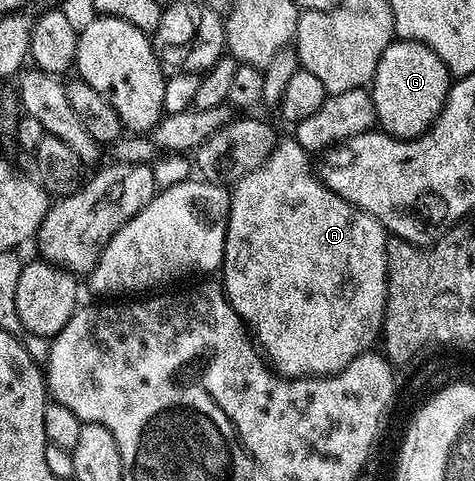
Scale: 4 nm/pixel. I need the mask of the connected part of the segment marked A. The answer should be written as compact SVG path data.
M281 137L281 138L278 138L278 140L277 140L277 144L276 144L276 145L275 145L275 149L274 149L274 150L273 150L273 152L272 152L272 153L271 153L271 157L267 157L267 161L266 161L266 162L265 162L265 164L263 164L263 165L262 165L262 166L261 166L261 167L260 167L260 168L259 168L259 169L255 169L255 170L254 170L254 171L252 171L252 172L251 172L251 173L247 173L247 177L243 177L243 178L242 178L242 179L241 179L241 180L240 180L240 181L238 181L238 183L235 183L235 184L232 184L232 187L231 187L231 194L230 194L230 197L229 197L229 220L228 220L228 221L227 221L227 233L226 233L226 234L225 234L225 262L224 262L224 263L222 263L222 264L221 264L221 266L220 266L220 268L219 268L219 279L220 279L220 282L221 282L221 283L222 283L222 284L223 284L223 286L224 286L224 289L225 289L225 295L226 295L226 296L227 296L227 297L228 297L228 298L229 298L229 304L230 304L230 305L232 305L232 306L233 306L233 308L234 308L234 309L235 309L235 313L236 313L236 314L237 314L237 316L238 316L238 317L240 317L240 319L241 319L241 321L242 321L242 324L244 324L244 326L245 326L245 327L246 327L246 328L247 328L247 330L248 330L248 332L249 332L249 334L250 334L250 336L251 336L251 338L252 338L252 340L253 340L253 342L254 342L254 344L256 344L256 346L257 346L257 347L258 347L258 348L260 348L260 350L261 350L261 351L262 351L262 352L263 352L263 355L264 355L264 358L265 358L265 359L266 359L266 360L267 360L267 363L268 363L268 366L269 366L269 367L270 367L270 368L272 368L272 370L274 370L274 371L276 371L276 372L277 372L277 374L279 374L279 375L284 375L284 376L285 376L285 378L286 378L286 379L299 379L299 378L302 378L302 377L332 377L332 376L334 376L334 375L336 375L336 374L337 374L337 372L338 372L338 371L341 371L341 370L343 370L343 369L344 369L344 367L346 367L346 366L347 366L347 364L348 364L348 363L349 363L349 362L351 362L351 360L352 360L352 359L354 359L354 358L355 358L355 357L359 357L359 356L360 356L360 355L361 355L361 354L362 354L362 353L364 353L364 351L368 351L368 350L370 350L370 348L372 348L372 347L373 347L373 346L374 346L374 345L373 345L373 344L372 344L372 343L373 343L373 342L375 342L375 341L376 341L376 339L377 339L377 342L378 342L378 339L379 339L379 336L380 336L380 335L381 335L381 334L382 334L382 331L383 331L383 328L384 328L384 326L385 326L385 302L386 302L386 301L387 301L387 281L388 281L388 280L389 280L389 262L388 262L388 261L387 261L387 249L386 249L386 248L385 248L385 245L386 245L386 242L387 242L387 232L386 232L386 230L385 230L385 226L384 226L384 225L382 225L382 223L381 223L381 222L380 222L380 221L378 221L378 220L377 220L377 219L376 219L376 218L375 218L375 217L371 217L371 216L370 216L370 215L369 215L369 214L368 214L368 213L367 213L367 212L365 212L365 211L360 211L360 210L359 210L359 209L358 209L358 207L352 207L352 205L351 205L351 204L350 204L350 203L348 203L348 201L347 201L347 200L346 200L346 199L344 199L344 198L343 198L343 197L339 197L339 196L338 196L338 195L336 195L336 194L335 194L335 193L334 193L334 192L333 192L333 191L332 191L332 190L331 190L331 189L327 189L327 185L326 185L326 184L325 184L325 182L323 182L323 181L322 181L322 180L321 180L321 178L319 178L319 177L318 177L318 176L317 176L317 173L316 173L316 170L315 170L315 167L314 167L314 164L313 164L313 163L312 163L312 162L311 162L311 163L310 163L310 164L309 164L309 159L311 159L311 155L310 155L310 152L307 152L307 151L304 151L304 150L303 150L303 149L302 149L302 148L301 148L301 146L300 146L300 145L299 145L299 141L298 141L298 140L297 140L297 139L296 139L296 137L289 137L289 139L285 139L285 137Z

